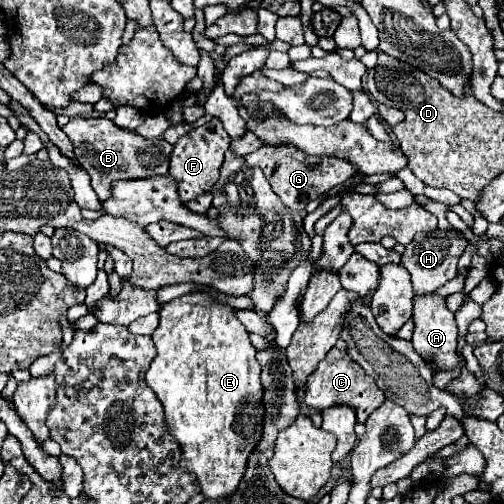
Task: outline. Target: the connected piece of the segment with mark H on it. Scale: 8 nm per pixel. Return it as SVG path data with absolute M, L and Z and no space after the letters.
M434 231L434 233L418 233L408 245L406 251L402 253L400 265L408 269L412 275L412 285L416 295L432 295L436 293L438 287L442 287L446 281L456 277L456 267L458 259L464 253L468 241L460 239L448 231Z

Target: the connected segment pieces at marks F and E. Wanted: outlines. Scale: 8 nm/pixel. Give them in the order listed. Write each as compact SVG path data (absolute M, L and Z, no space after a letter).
M212 117L206 125L192 129L174 145L170 157L170 175L178 183L178 197L182 203L188 203L202 195L204 191L212 189L212 185L218 181L218 169L224 161L224 153L228 151L228 147L230 135L226 135L222 121L218 121L218 117Z
M190 293L190 295L182 295L178 299L172 299L168 303L162 305L160 309L160 325L158 329L152 333L152 341L156 345L156 357L152 359L150 369L146 371L146 385L156 393L156 397L160 399L162 407L164 407L164 415L166 415L166 429L170 431L170 435L178 441L182 455L180 455L180 469L190 471L196 475L198 485L200 485L200 493L204 495L204 499L228 499L234 495L244 469L246 469L246 461L248 455L252 453L252 449L256 447L258 439L260 439L260 429L262 429L262 383L260 383L260 365L256 361L256 349L248 339L248 331L244 329L244 325L234 317L232 307L222 305L218 301L214 301L210 295L206 293Z

